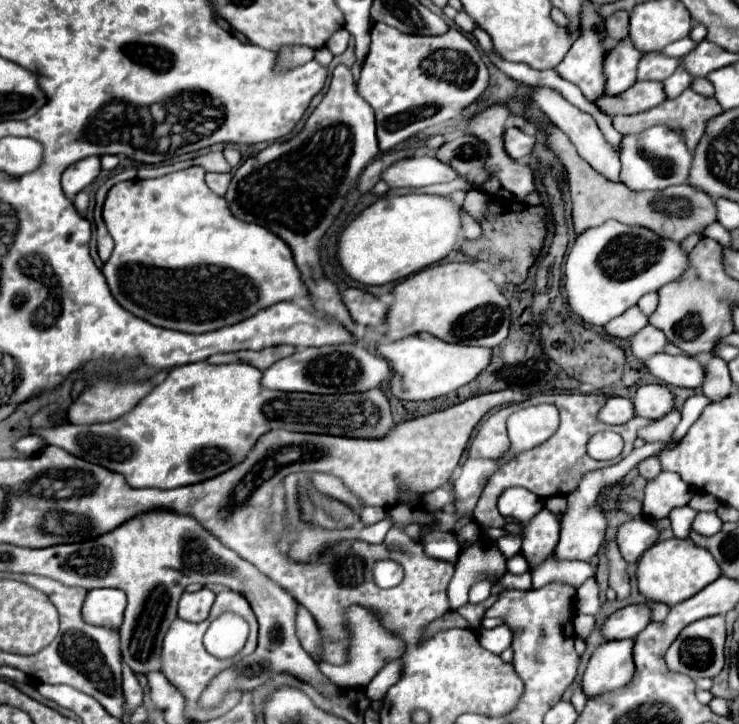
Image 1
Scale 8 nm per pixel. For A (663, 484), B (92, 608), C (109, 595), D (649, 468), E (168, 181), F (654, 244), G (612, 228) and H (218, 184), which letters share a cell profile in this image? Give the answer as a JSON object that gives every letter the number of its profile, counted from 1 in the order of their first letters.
{"A":1,"B":2,"C":2,"D":3,"E":4,"F":5,"G":5,"H":6}

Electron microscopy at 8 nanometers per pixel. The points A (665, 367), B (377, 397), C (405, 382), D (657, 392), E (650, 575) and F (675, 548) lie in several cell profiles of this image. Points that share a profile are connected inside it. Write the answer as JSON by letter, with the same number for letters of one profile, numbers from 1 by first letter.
{"A":1,"B":2,"C":3,"D":4,"E":5,"F":5}

